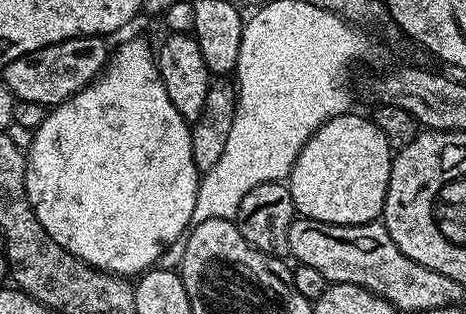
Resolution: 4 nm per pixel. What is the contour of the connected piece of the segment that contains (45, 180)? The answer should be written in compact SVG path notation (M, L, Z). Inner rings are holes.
M131 38L119 47L110 51L107 65L81 92L77 92L60 106L48 109L45 120L30 135L31 151L26 151L27 171L23 179L27 189L27 199L33 208L35 218L45 228L45 232L65 252L75 258L88 262L96 270L106 270L109 274L120 276L138 276L154 267L167 249L174 247L174 241L182 234L187 234L192 225L193 204L197 204L199 179L201 171L193 164L193 144L189 141L189 123L179 117L179 113L171 108L169 92L165 92L165 84L159 75L159 63L150 46L143 38Z

